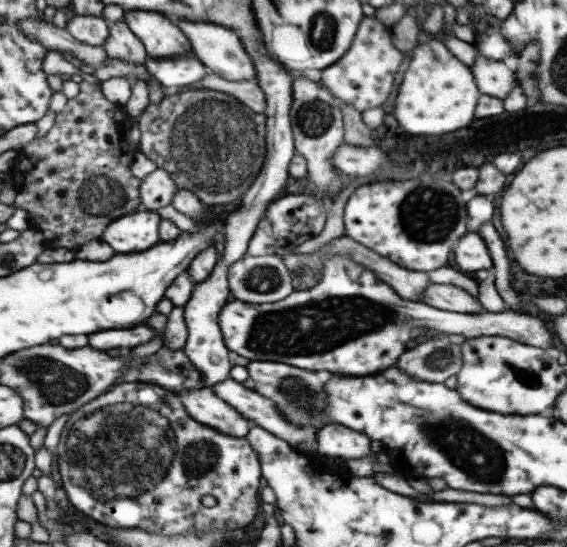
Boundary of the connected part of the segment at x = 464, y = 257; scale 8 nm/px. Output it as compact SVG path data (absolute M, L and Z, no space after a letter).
M476 233L464 235L455 252L456 259L454 261L456 261L456 265L466 272L474 273L474 271L492 267L492 257L488 253L488 247L486 247L484 239Z

